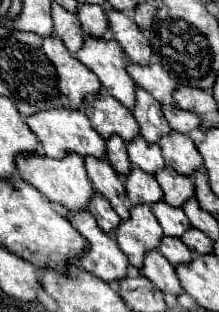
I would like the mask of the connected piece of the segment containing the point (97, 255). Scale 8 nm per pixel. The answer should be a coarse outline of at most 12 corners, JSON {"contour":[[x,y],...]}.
{"contour":[[90,211],[72,225],[90,243],[80,267],[106,283],[124,279],[128,257]]}

